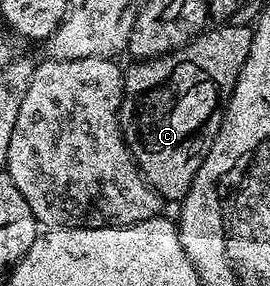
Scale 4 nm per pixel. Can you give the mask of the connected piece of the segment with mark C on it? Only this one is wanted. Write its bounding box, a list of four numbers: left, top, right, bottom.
[119,23,253,202]

